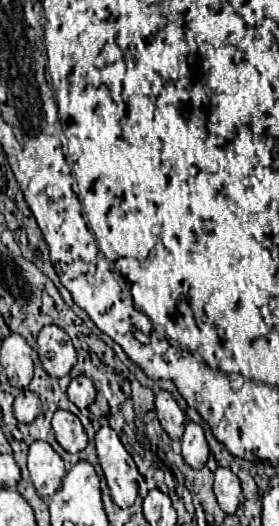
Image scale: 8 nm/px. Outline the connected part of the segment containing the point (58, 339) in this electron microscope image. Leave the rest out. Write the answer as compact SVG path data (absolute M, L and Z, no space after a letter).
M57 325L43 327L37 345L39 345L37 353L41 365L51 377L65 377L71 371L71 367L77 363L77 351L69 335Z

